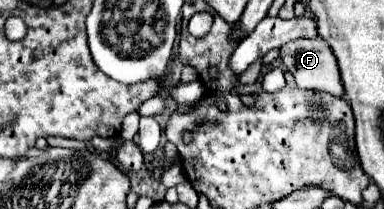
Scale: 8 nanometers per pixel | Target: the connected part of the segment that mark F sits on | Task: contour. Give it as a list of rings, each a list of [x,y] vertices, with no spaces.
[[[317,37],[317,39],[291,41],[291,43],[281,47],[281,59],[283,59],[285,67],[295,77],[295,83],[301,89],[317,89],[317,91],[327,91],[335,97],[345,97],[345,89],[343,89],[343,83],[341,83],[337,59],[335,59],[331,47],[323,39]]]

